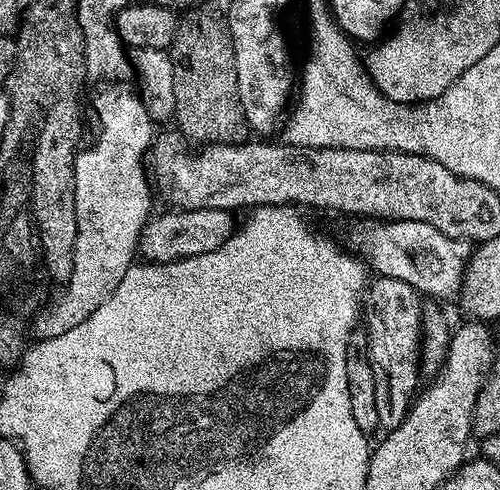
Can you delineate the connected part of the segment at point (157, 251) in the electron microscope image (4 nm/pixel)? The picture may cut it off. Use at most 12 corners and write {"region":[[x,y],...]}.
{"region":[[220,208],[169,211],[140,235],[147,263],[211,253],[230,239]]}

